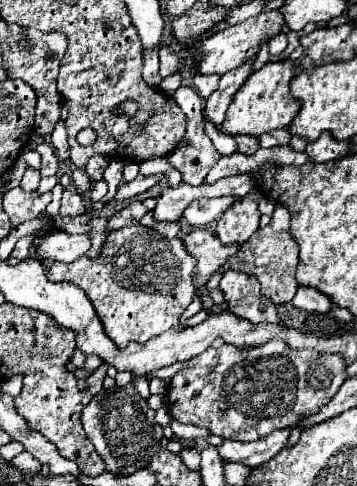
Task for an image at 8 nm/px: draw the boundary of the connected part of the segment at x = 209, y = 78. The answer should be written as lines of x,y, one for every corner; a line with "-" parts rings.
194,75
194,87
196,87
198,95
202,99
212,95
218,87
218,79
220,79
220,75

